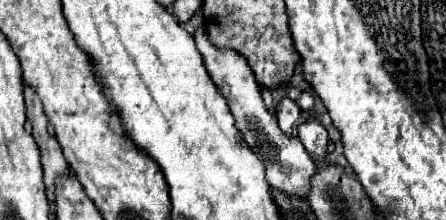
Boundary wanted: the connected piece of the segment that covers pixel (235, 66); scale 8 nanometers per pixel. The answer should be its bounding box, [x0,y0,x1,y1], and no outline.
[193,29,317,199]

